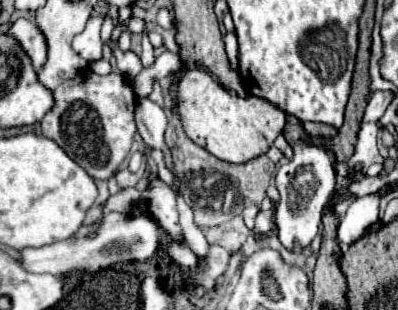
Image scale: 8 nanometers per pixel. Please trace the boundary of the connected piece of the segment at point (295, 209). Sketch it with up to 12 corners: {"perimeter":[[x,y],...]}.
{"perimeter":[[299,141],[275,177],[277,235],[303,251],[335,191],[333,157]]}

